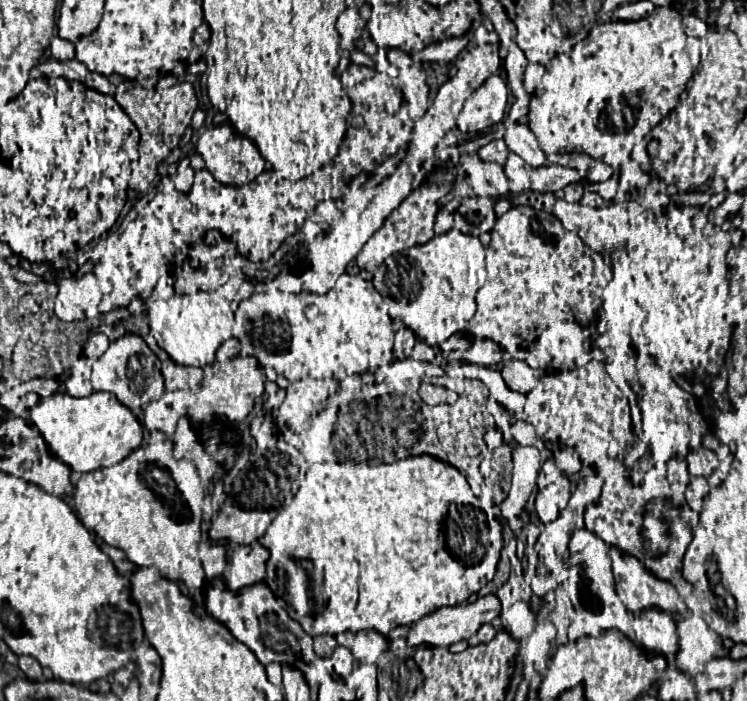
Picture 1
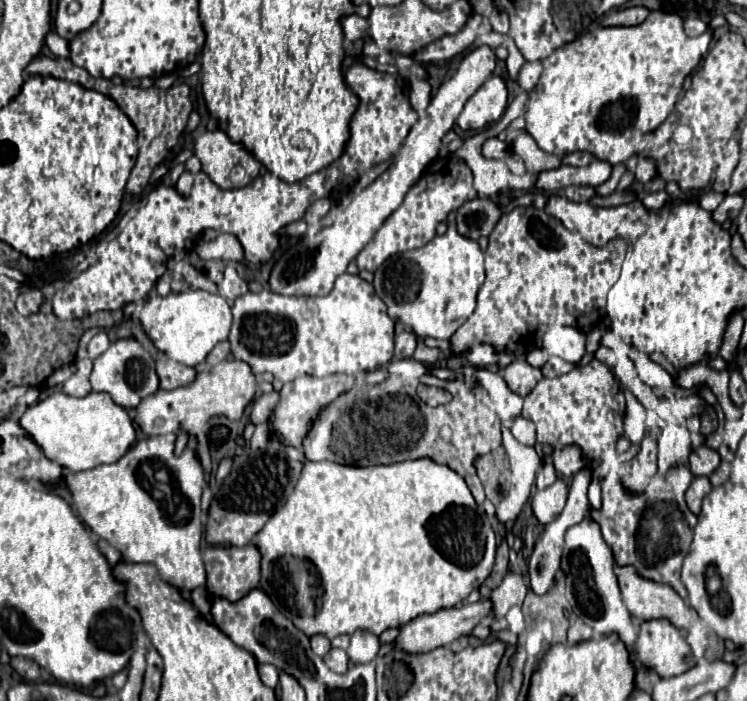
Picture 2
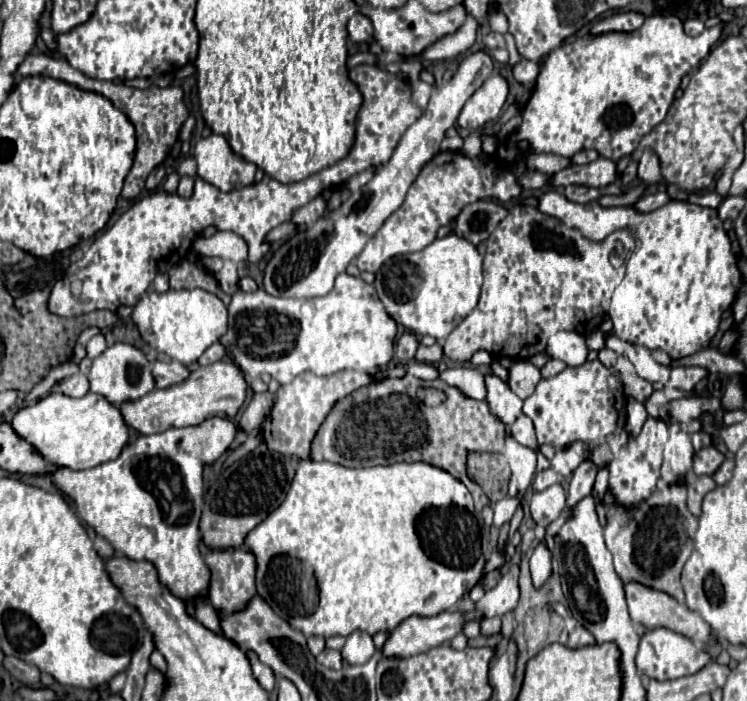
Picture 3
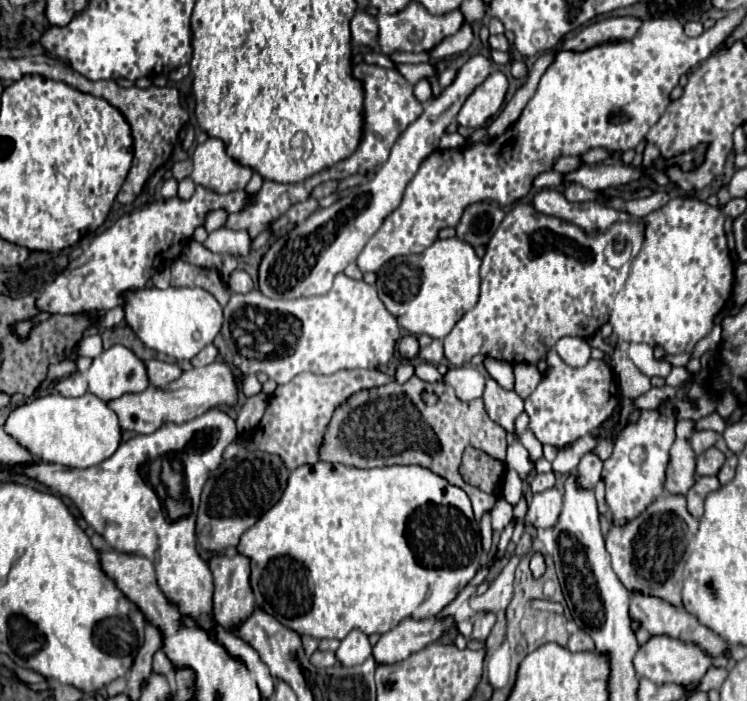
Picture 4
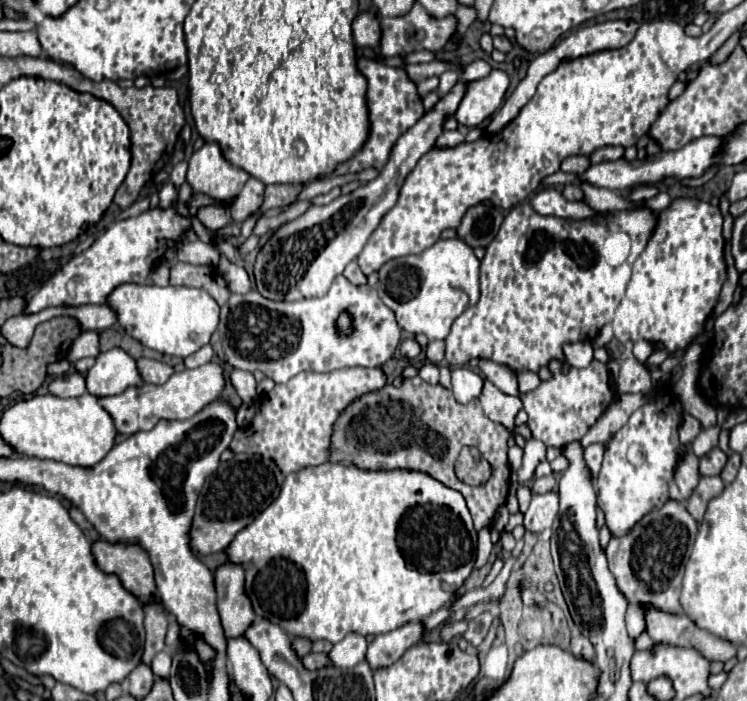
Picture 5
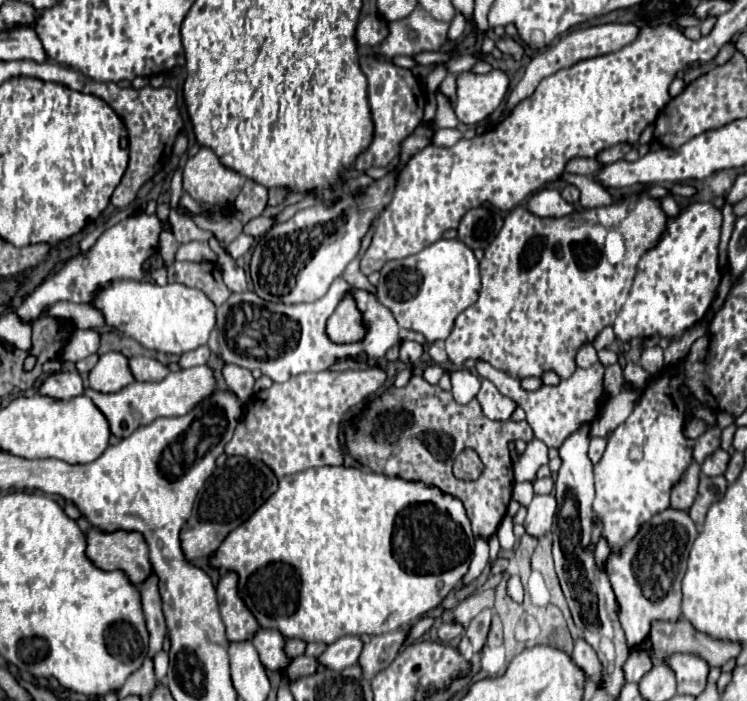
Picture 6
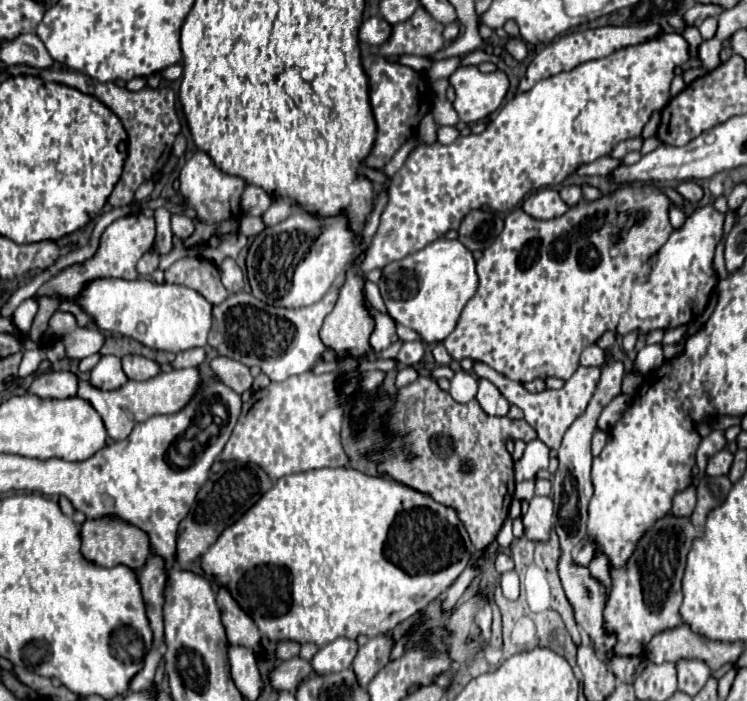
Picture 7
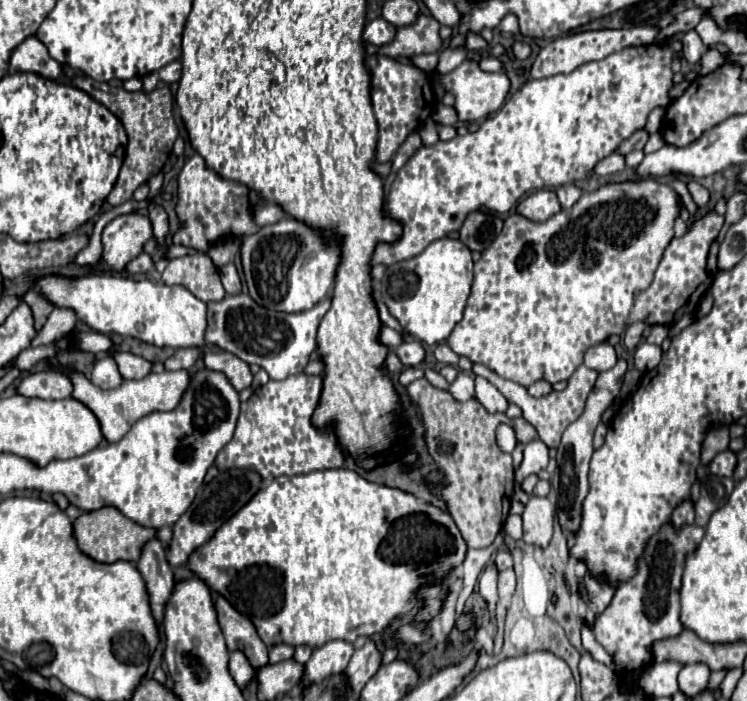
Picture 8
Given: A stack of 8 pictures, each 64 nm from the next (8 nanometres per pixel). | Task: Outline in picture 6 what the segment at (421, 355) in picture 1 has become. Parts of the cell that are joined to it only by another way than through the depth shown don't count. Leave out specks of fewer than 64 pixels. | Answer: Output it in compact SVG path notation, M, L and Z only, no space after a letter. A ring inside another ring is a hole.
M438 340L438 342L434 342L432 346L430 346L430 356L432 356L432 360L436 362L436 364L446 364L448 362L448 356L446 356L446 350L444 350L444 342L442 340Z

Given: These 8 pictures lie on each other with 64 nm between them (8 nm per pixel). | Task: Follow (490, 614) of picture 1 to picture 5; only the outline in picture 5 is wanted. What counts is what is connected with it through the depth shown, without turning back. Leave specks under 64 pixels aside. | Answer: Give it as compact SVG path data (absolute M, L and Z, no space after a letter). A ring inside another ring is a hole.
M420 622L404 624L392 632L380 634L374 638L374 642L368 644L366 662L372 670L392 666L412 644L418 644L424 636L424 628Z

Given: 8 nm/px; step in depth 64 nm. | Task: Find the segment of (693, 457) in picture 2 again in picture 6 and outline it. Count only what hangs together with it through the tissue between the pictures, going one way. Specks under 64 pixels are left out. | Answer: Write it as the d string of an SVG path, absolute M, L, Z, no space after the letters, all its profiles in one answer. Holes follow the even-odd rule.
M718 448L712 456L708 456L708 458L704 460L704 464L702 464L702 472L704 472L706 476L720 476L720 474L726 472L728 462L730 462L730 454L728 454L726 450Z

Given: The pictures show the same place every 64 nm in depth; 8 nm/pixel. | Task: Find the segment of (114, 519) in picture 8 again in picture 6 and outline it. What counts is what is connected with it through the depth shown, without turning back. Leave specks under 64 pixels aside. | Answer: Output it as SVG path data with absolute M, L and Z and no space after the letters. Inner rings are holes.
M90 528L86 532L86 556L102 570L124 570L132 584L144 582L150 572L148 544L140 532L114 530L102 532Z

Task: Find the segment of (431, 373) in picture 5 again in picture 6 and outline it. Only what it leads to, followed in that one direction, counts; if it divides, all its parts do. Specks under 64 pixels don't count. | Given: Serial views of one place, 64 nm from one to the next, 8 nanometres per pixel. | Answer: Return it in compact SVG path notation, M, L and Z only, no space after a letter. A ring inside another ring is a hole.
M432 364L424 370L424 378L430 382L430 384L438 384L438 380L442 378L442 374L446 374L446 368L438 366L438 364Z

